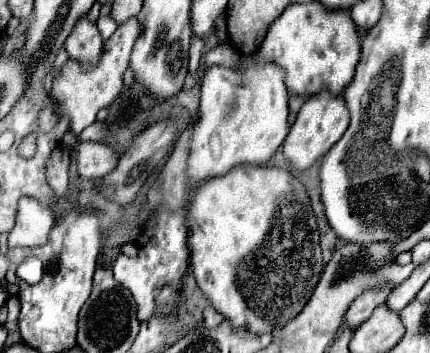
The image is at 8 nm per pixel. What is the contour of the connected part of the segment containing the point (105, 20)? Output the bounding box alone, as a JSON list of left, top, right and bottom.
[97,16,117,40]

